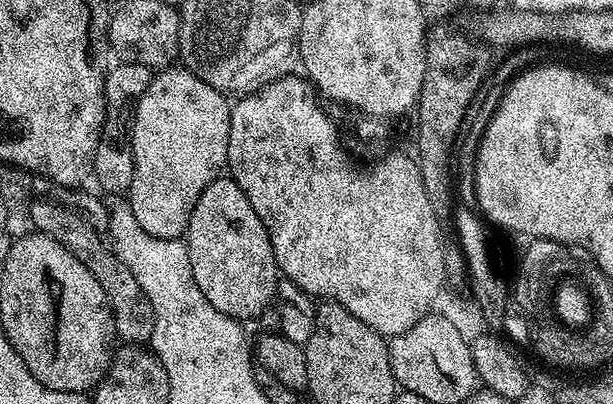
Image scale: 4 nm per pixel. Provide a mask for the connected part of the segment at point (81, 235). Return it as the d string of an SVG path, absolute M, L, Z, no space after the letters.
M45 198L33 203L37 204L29 208L29 216L33 219L32 227L38 232L44 232L45 235L55 238L55 242L71 250L71 254L75 254L75 258L79 258L79 262L83 262L83 266L87 266L91 274L95 274L95 282L103 286L103 294L107 294L113 311L113 330L116 339L125 346L148 345L152 341L155 330L151 302L142 290L141 284L135 282L131 270L127 270L127 266L123 266L123 262L119 262L119 258L111 251L102 233L91 230L91 226L87 226L87 222L83 222L83 218L79 218L79 214L72 208L64 208L62 204L54 204Z

